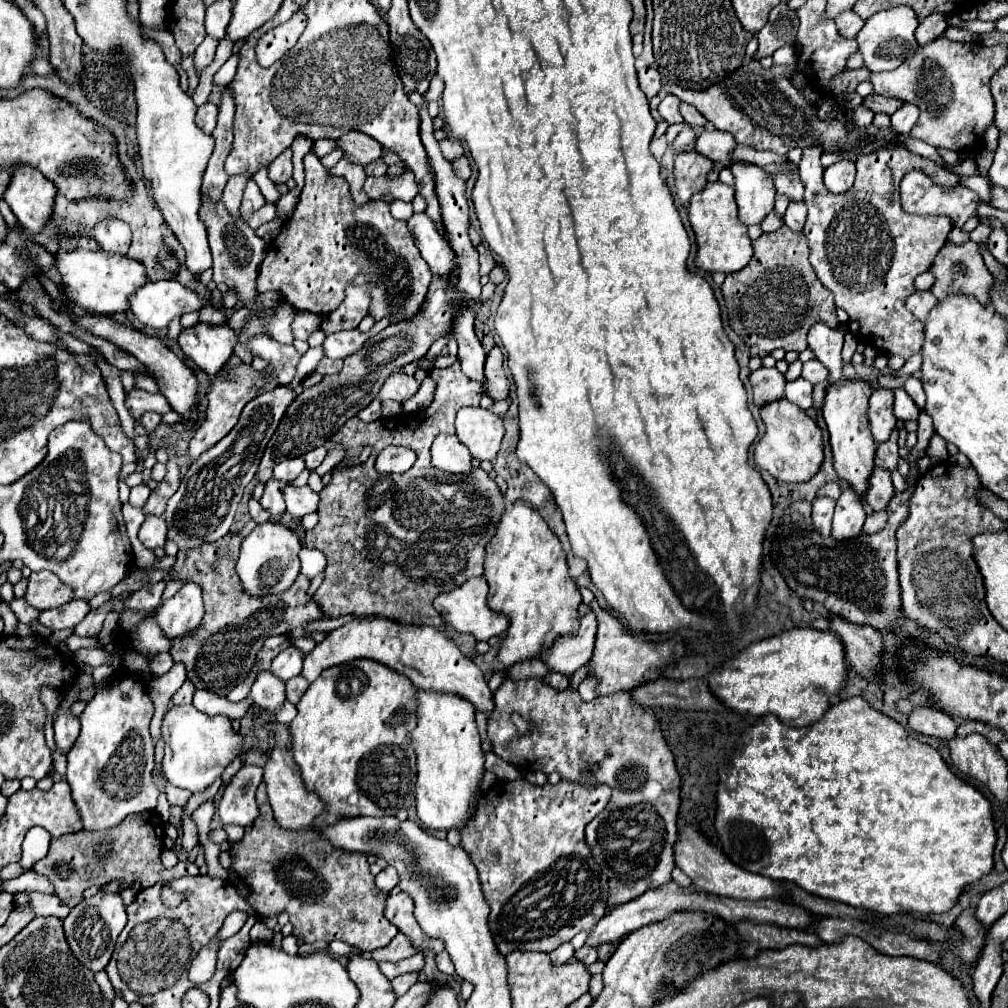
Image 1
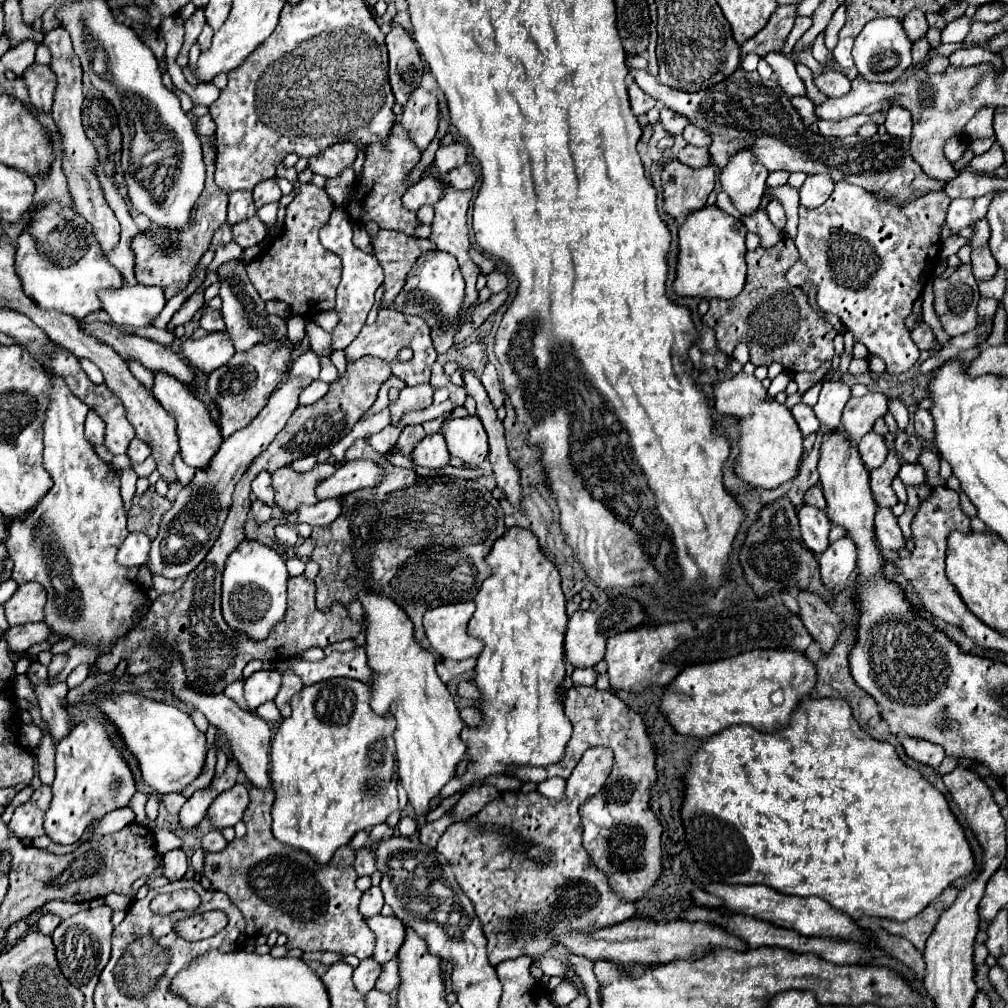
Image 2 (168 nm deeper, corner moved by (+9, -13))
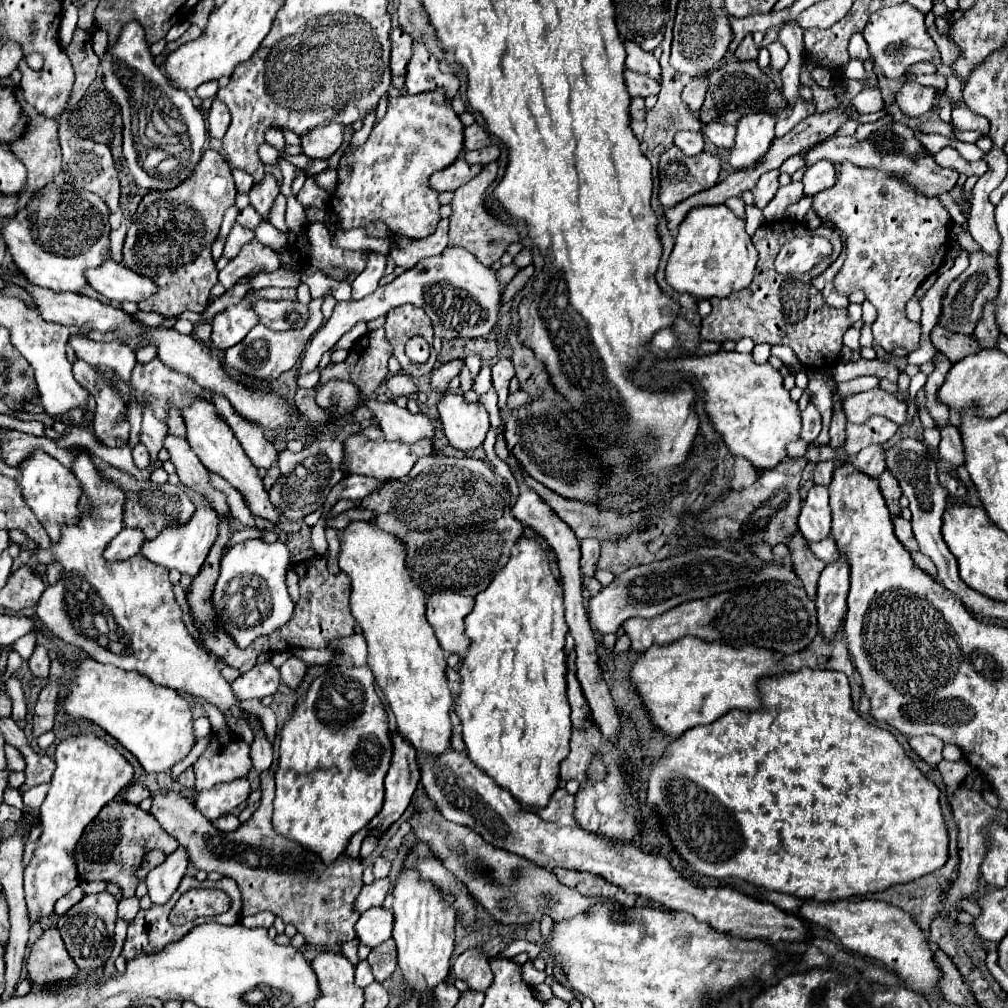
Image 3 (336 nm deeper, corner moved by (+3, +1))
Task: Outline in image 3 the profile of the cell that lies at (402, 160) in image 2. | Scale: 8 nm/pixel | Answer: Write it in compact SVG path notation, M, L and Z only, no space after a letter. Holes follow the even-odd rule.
M430 91L420 95L400 95L396 99L388 101L388 111L384 119L374 125L368 141L352 149L350 153L344 153L338 165L338 189L330 197L328 209L332 209L344 229L352 227L364 227L370 221L384 221L392 231L398 231L410 239L420 239L436 231L436 225L440 221L438 209L438 193L428 187L428 177L434 171L440 171L448 167L462 151L462 123L458 115L452 111L450 103L446 103L444 91Z

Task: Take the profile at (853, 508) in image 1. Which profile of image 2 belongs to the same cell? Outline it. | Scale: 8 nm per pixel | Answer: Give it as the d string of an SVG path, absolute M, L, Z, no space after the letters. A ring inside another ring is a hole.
M842 537L836 543L830 543L830 547L820 555L818 563L822 583L830 591L826 601L832 603L846 589L846 581L856 567L856 545L852 539Z

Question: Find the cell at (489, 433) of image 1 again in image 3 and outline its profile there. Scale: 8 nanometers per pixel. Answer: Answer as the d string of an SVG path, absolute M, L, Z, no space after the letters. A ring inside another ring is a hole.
M444 393L438 401L438 411L450 445L470 451L484 443L490 421L488 411L480 403L466 403L462 395Z

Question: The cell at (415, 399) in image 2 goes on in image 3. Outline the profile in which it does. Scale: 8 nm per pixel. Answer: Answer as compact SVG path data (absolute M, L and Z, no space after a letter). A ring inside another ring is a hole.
M454 359L454 361L444 363L438 369L434 369L432 375L430 375L430 387L432 387L432 391L438 393L438 395L446 393L450 379L460 373L460 367L462 367L462 359Z

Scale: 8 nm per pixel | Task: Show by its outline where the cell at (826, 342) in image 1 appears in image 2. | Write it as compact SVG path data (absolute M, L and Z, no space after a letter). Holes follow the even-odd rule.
M826 381L820 391L820 399L814 405L814 413L820 421L820 433L834 433L840 429L842 409L850 399L850 387L844 381Z

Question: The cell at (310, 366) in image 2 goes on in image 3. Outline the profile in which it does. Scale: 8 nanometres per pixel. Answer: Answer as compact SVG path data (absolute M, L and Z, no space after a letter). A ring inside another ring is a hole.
M358 323L352 331L348 331L348 333L332 347L332 351L336 351L336 349L352 349L352 345L354 345L362 335L366 335L366 323Z

